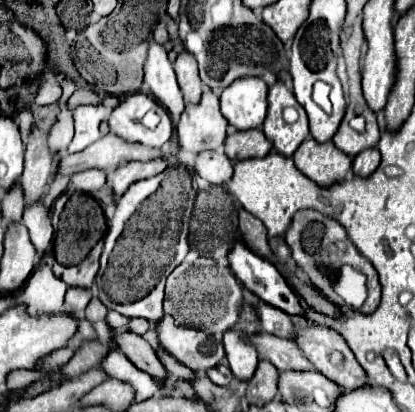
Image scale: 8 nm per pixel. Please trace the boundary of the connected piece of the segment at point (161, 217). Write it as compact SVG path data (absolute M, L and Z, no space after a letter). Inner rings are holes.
M174 164L150 180L132 184L126 190L126 198L116 202L114 222L108 222L104 252L100 256L100 264L106 266L96 276L96 286L108 310L116 310L128 318L144 318L154 326L164 316L162 300L166 278L190 250L188 220L194 204L194 188L190 172L182 164ZM150 180L156 186L150 186ZM134 192L142 192L140 198L136 196L136 200L132 200L130 194Z

